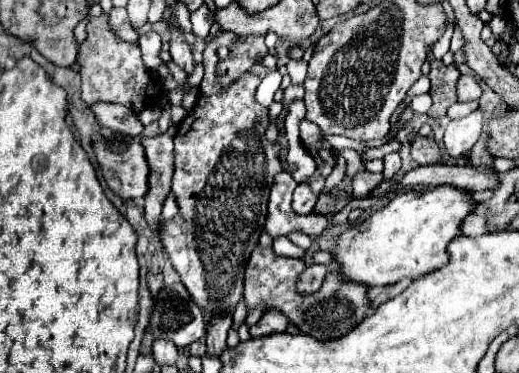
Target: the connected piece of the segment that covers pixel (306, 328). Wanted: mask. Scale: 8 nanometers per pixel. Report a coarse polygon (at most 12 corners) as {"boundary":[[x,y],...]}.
{"boundary":[[257,246],[245,270],[247,310],[283,312],[301,334],[337,340],[371,308],[365,284],[329,274],[301,294],[303,260]]}

